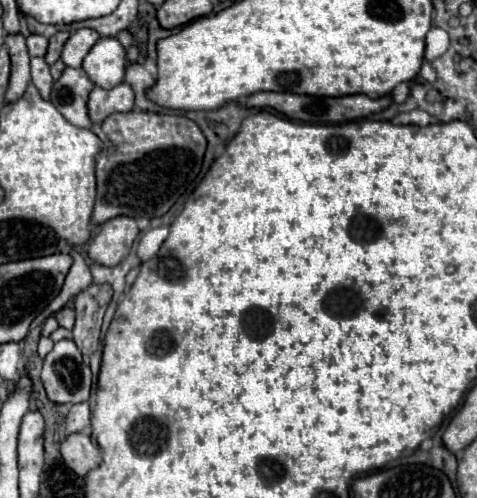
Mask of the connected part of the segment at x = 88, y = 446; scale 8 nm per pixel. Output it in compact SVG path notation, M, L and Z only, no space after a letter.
M70 434L60 444L60 454L68 468L72 468L78 476L86 476L92 468L96 468L102 460L100 448L90 440L88 434Z

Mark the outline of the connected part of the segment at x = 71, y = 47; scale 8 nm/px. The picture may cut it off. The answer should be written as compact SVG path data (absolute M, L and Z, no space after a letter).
M92 28L76 30L62 50L62 62L70 68L80 68L84 56L90 52L90 48L100 40L100 34Z

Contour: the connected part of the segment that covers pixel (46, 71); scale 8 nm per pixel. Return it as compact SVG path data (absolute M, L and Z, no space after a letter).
M32 58L30 66L32 66L32 82L34 82L34 86L40 90L42 98L48 100L50 90L52 90L52 76L50 76L50 68L48 68L46 60L44 58Z

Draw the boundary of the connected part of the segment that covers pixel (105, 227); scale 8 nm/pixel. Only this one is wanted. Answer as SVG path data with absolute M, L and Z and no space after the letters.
M116 216L102 224L98 236L88 246L88 256L102 266L116 266L128 256L138 232L134 218Z

